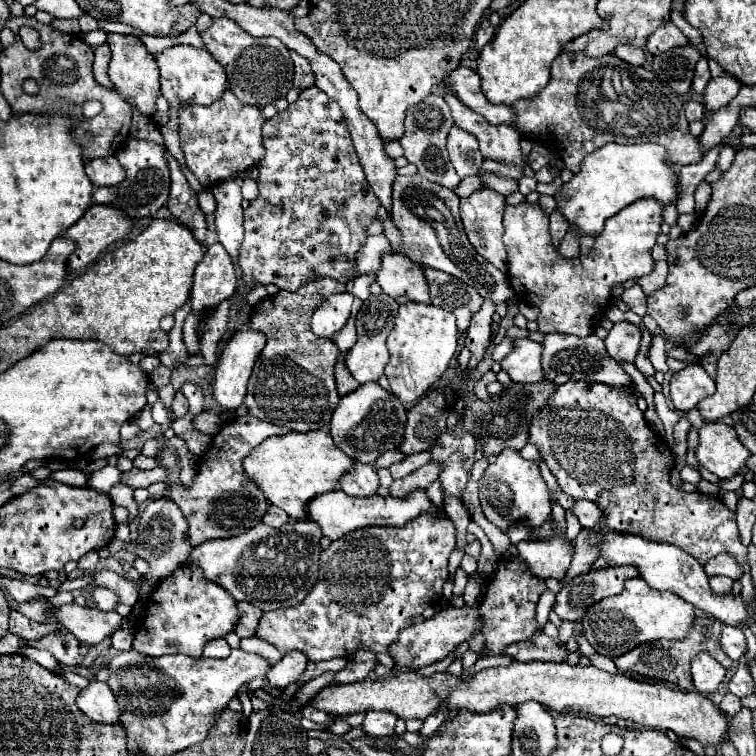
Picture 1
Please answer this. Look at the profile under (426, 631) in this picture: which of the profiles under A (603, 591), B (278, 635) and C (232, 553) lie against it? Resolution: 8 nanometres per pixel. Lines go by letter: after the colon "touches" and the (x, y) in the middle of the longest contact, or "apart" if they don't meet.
A: apart
B: touches (397, 635)
C: apart

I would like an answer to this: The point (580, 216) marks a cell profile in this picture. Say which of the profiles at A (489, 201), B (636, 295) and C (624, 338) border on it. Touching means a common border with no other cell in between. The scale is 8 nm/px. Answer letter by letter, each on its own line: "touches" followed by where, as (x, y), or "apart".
A: apart
B: apart
C: apart

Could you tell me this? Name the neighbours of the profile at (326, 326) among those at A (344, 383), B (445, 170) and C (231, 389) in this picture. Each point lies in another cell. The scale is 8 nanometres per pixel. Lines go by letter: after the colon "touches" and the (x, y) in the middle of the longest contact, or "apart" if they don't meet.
A: apart
B: apart
C: apart

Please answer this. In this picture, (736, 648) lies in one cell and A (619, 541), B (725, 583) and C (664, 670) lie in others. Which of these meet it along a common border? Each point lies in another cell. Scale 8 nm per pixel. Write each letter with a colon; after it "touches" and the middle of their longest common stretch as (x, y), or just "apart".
A: touches (729, 624)
B: apart
C: touches (720, 645)

